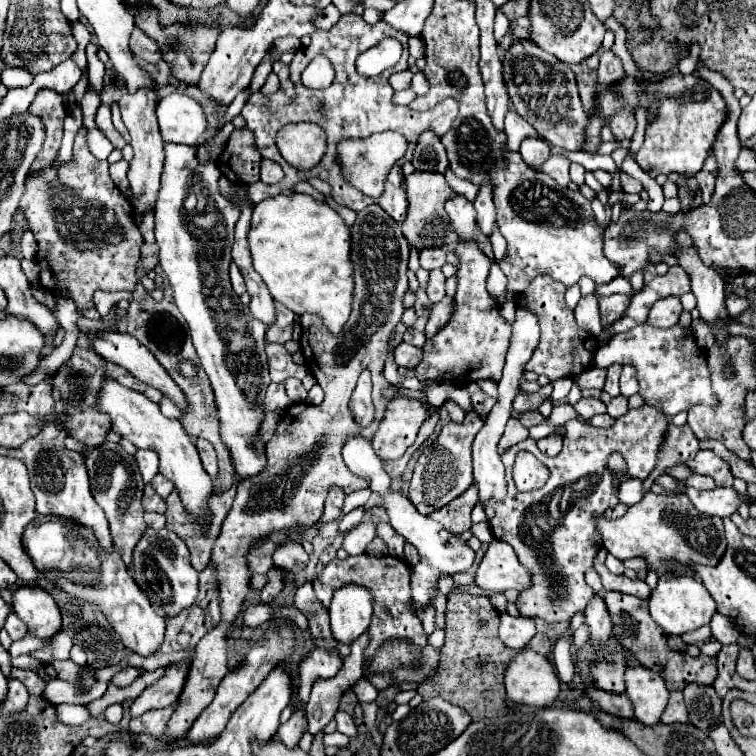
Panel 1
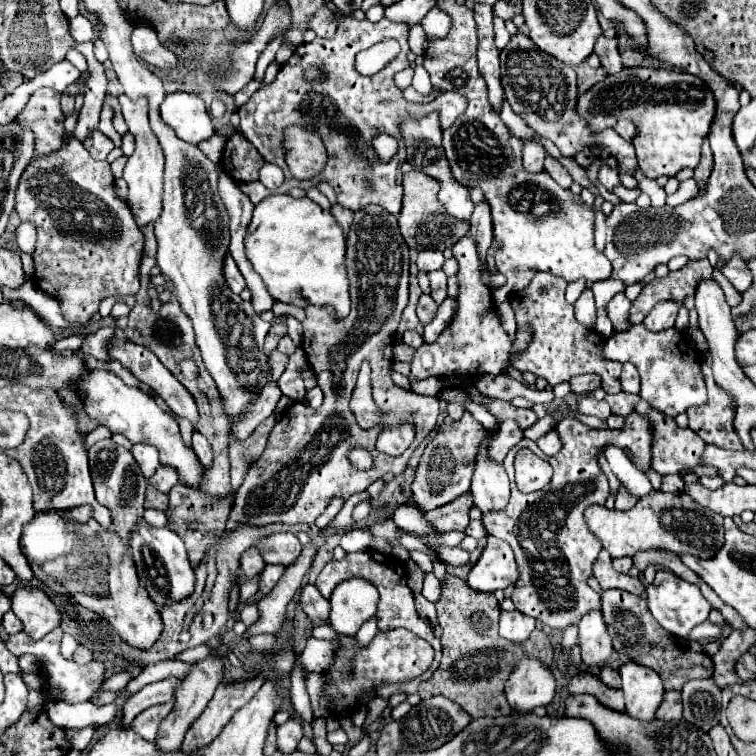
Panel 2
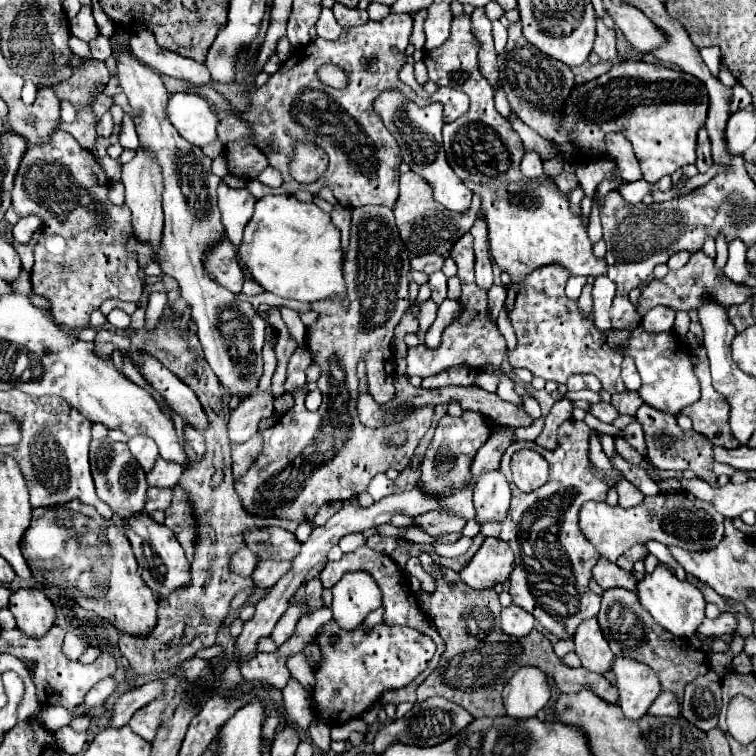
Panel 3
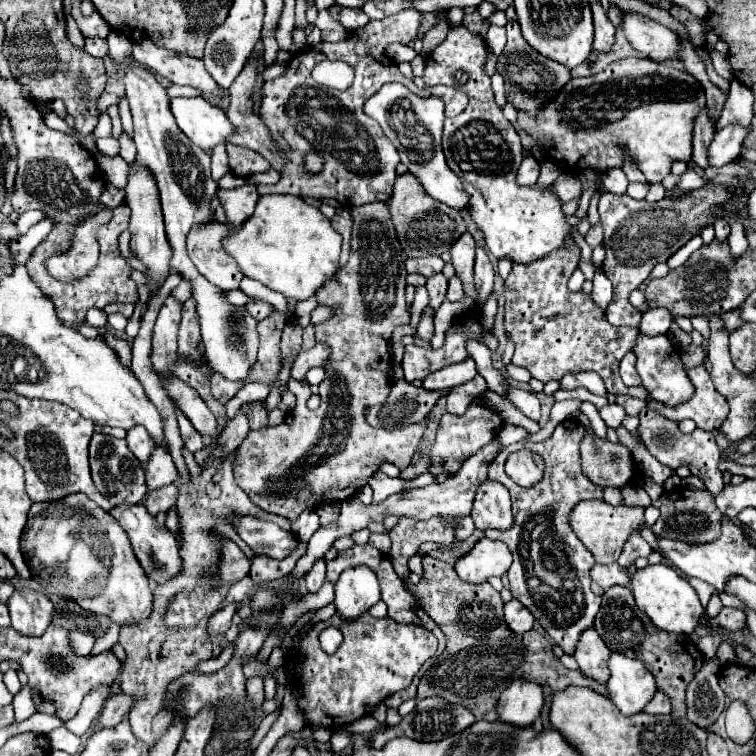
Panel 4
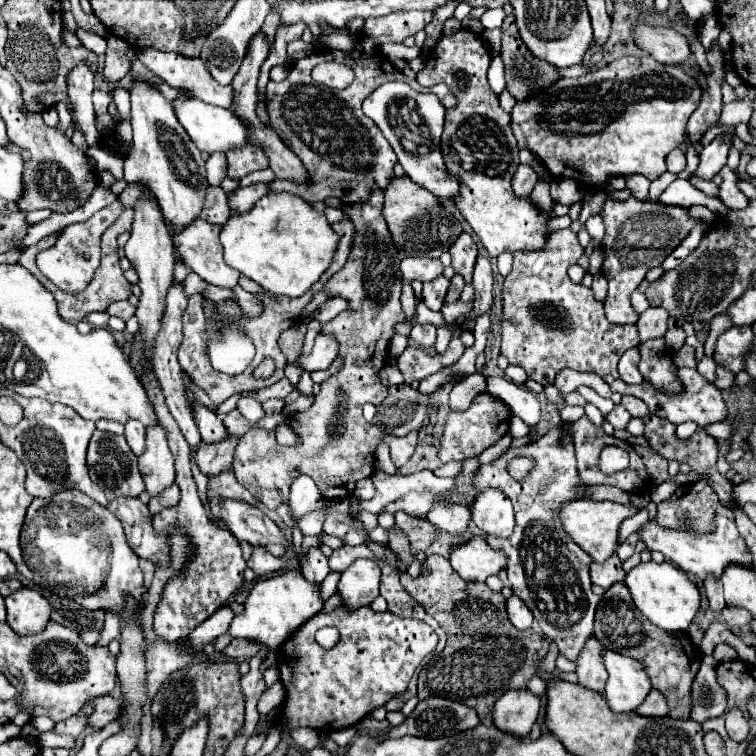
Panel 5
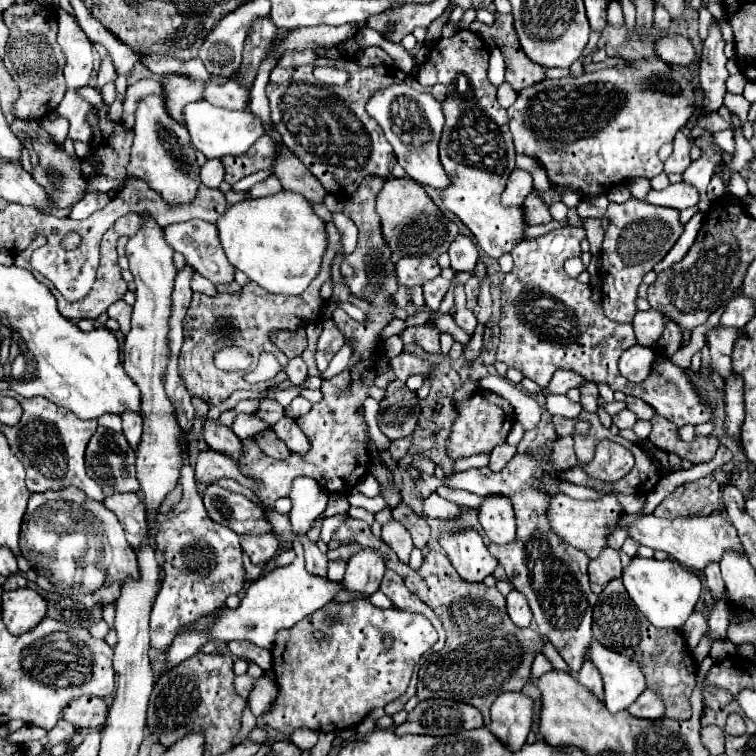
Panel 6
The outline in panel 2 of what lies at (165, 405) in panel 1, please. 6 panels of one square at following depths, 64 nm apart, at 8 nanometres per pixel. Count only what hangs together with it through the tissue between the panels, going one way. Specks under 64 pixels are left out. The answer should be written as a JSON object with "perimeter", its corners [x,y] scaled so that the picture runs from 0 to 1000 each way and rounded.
{"perimeter":[[[225,544],[224,548],[226,550],[229,550],[237,560],[239,575],[241,575],[243,586],[247,590],[253,590],[254,583],[253,583],[251,577],[254,577],[254,574],[255,574],[255,563],[254,563],[253,558],[245,553],[233,550],[233,548],[230,548],[230,545],[228,545],[228,544]]]}

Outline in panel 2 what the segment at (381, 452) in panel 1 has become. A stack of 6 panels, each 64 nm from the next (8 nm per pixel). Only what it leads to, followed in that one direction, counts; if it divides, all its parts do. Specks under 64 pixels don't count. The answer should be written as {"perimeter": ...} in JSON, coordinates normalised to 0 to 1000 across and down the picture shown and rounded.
{"perimeter":[[[534,558],[534,561],[526,561],[526,563],[508,566],[500,577],[497,593],[508,601],[526,603],[545,587],[545,582],[548,582],[548,563],[542,558]]]}

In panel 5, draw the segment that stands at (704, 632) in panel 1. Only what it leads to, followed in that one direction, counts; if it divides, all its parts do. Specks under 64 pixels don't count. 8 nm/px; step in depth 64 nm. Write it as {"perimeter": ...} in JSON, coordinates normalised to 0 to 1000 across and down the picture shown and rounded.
{"perimeter":[[[960,802],[955,807],[955,815],[958,815],[958,823],[963,825],[966,833],[974,833],[974,831],[984,831],[987,825],[992,825],[995,820],[995,812],[989,807],[981,807],[981,804],[968,804],[968,802]]]}

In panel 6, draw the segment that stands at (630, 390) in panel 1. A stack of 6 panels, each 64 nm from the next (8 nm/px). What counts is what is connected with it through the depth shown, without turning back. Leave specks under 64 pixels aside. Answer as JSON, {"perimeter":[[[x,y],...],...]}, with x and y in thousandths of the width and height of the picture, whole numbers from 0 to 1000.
{"perimeter":[[[836,458],[820,471],[820,492],[828,497],[833,505],[852,505],[862,489],[862,476],[865,476],[865,460],[860,458]]]}

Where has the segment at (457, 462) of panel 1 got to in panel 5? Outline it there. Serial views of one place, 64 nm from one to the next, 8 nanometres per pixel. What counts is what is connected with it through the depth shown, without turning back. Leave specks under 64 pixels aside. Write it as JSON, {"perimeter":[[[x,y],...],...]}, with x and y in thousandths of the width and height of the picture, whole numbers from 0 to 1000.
{"perimeter":[[[646,519],[632,521],[624,529],[619,542],[595,545],[593,548],[587,577],[585,577],[585,587],[582,587],[582,601],[579,601],[582,608],[590,614],[595,608],[616,608],[619,603],[638,601],[643,593],[653,590],[672,571],[675,553],[677,553],[677,545],[664,529],[648,524]]]}

